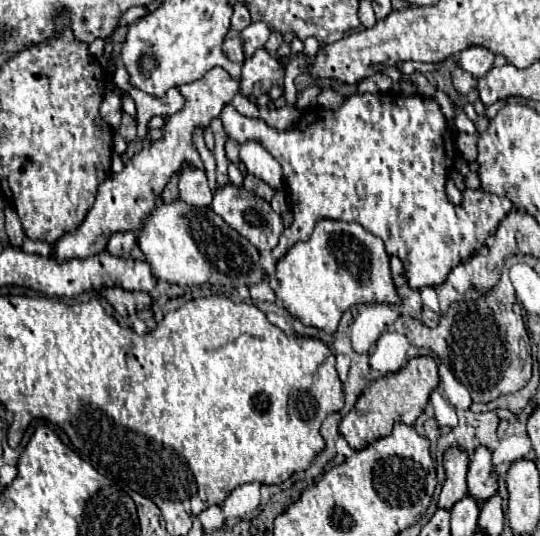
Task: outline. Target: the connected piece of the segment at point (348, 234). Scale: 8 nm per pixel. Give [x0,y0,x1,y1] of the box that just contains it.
[269,220,401,334]

